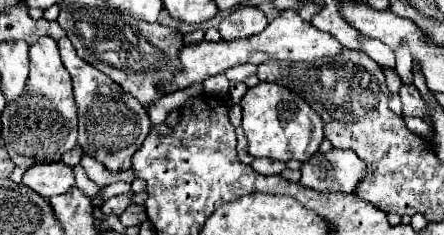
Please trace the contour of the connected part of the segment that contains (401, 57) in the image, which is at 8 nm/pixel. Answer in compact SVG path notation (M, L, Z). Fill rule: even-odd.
M400 46L396 50L396 72L400 76L402 82L414 82L414 74L412 74L412 54L408 50L408 46Z

